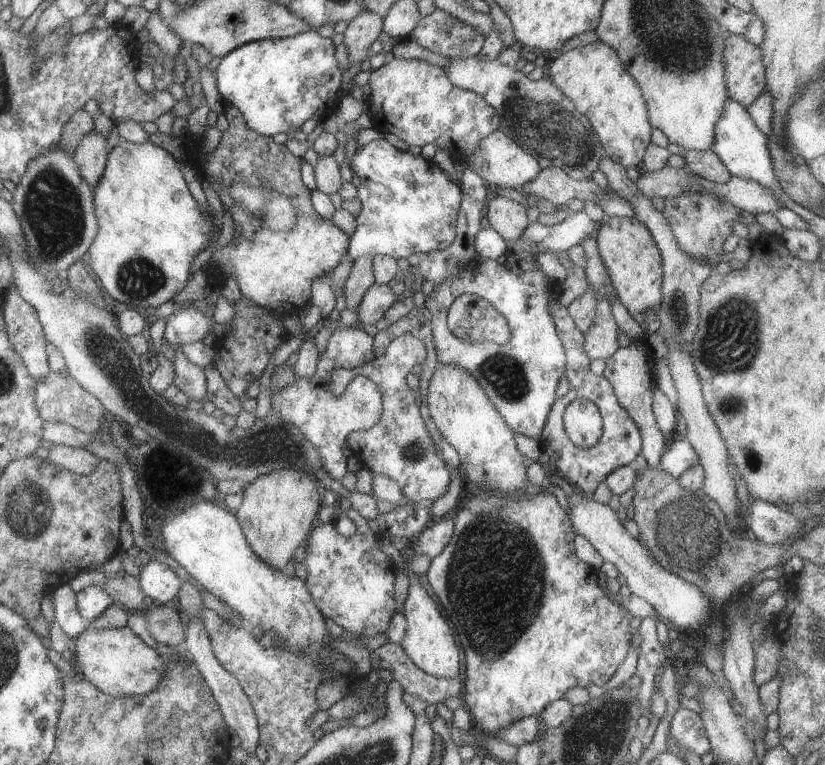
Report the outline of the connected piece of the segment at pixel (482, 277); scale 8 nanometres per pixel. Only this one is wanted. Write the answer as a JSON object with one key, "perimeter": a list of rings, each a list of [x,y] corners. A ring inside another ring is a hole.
{"perimeter":[[[506,250],[495,260],[475,254],[464,264],[458,277],[447,277],[434,284],[424,298],[423,306],[430,317],[439,364],[449,363],[466,370],[515,434],[539,440],[547,413],[556,399],[558,380],[564,375],[566,356],[548,311],[552,281],[537,266],[534,259],[521,259],[511,250]],[[463,293],[483,297],[505,317],[510,330],[507,344],[498,345],[491,341],[470,343],[449,330],[444,316],[453,297]]]}

